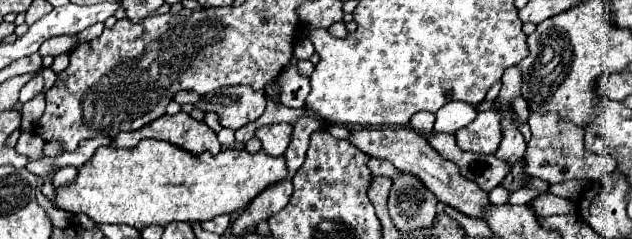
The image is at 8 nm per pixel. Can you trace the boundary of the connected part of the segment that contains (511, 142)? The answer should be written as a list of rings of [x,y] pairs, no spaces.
[[[499,110],[499,112],[503,114],[503,140],[501,140],[499,150],[495,152],[495,156],[497,156],[499,160],[507,162],[509,166],[517,166],[517,164],[523,160],[523,154],[525,154],[527,142],[525,142],[525,138],[523,138],[523,134],[513,126],[513,122],[511,122],[511,114],[509,114],[509,112],[503,112],[503,110]]]

